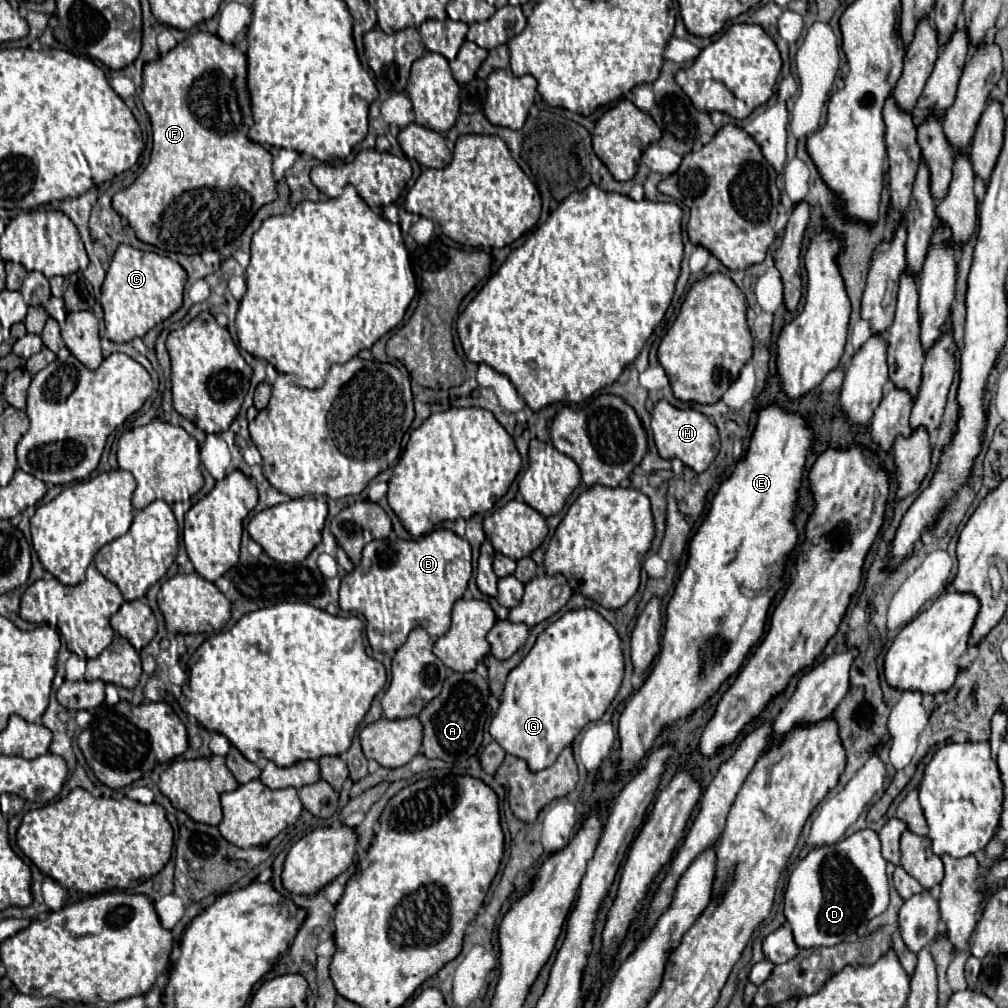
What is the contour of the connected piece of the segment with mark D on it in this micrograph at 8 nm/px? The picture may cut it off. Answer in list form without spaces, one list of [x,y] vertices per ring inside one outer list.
[[[860,830],[832,846],[816,846],[814,850],[810,850],[810,854],[790,874],[784,898],[786,920],[792,928],[798,948],[802,950],[840,944],[848,940],[852,934],[860,934],[866,922],[882,914],[886,908],[888,908],[886,860],[880,854],[880,840],[874,830]]]

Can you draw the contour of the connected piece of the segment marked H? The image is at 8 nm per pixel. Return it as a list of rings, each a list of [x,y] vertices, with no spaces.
[[[660,400],[654,406],[654,412],[652,412],[652,432],[654,432],[654,442],[656,442],[656,448],[658,448],[658,454],[662,458],[666,458],[666,460],[680,458],[694,472],[704,472],[710,466],[710,462],[716,458],[718,450],[720,450],[718,430],[710,422],[708,416],[704,416],[702,412],[698,412],[694,408],[680,410],[680,408],[672,406],[666,400]]]

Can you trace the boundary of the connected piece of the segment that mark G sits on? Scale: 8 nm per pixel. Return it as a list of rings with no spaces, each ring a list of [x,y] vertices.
[[[594,608],[570,610],[536,638],[536,644],[528,656],[508,674],[500,708],[490,724],[490,734],[508,754],[526,760],[532,772],[544,770],[556,762],[562,748],[570,746],[588,722],[600,720],[604,716],[622,684],[622,676],[624,654],[616,628]]]

